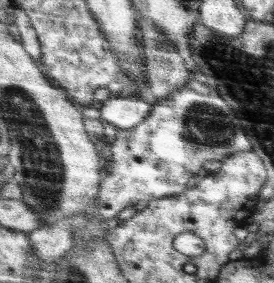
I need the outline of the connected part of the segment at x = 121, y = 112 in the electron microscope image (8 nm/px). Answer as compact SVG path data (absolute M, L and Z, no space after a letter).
M125 92L112 95L104 104L98 104L100 120L103 123L113 124L118 130L129 130L146 120L153 104L144 98L130 96Z

